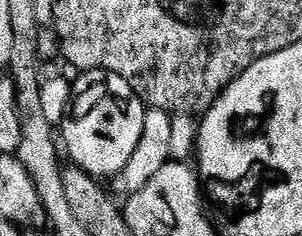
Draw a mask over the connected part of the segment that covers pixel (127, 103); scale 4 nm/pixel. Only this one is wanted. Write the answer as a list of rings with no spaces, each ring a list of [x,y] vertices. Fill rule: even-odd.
[[[88,71],[77,78],[72,83],[73,98],[69,110],[60,124],[60,139],[65,154],[66,151],[70,154],[69,162],[73,166],[84,169],[89,175],[119,175],[124,165],[132,161],[136,145],[140,145],[148,108],[132,85],[128,85],[124,77],[116,77],[116,73]]]

